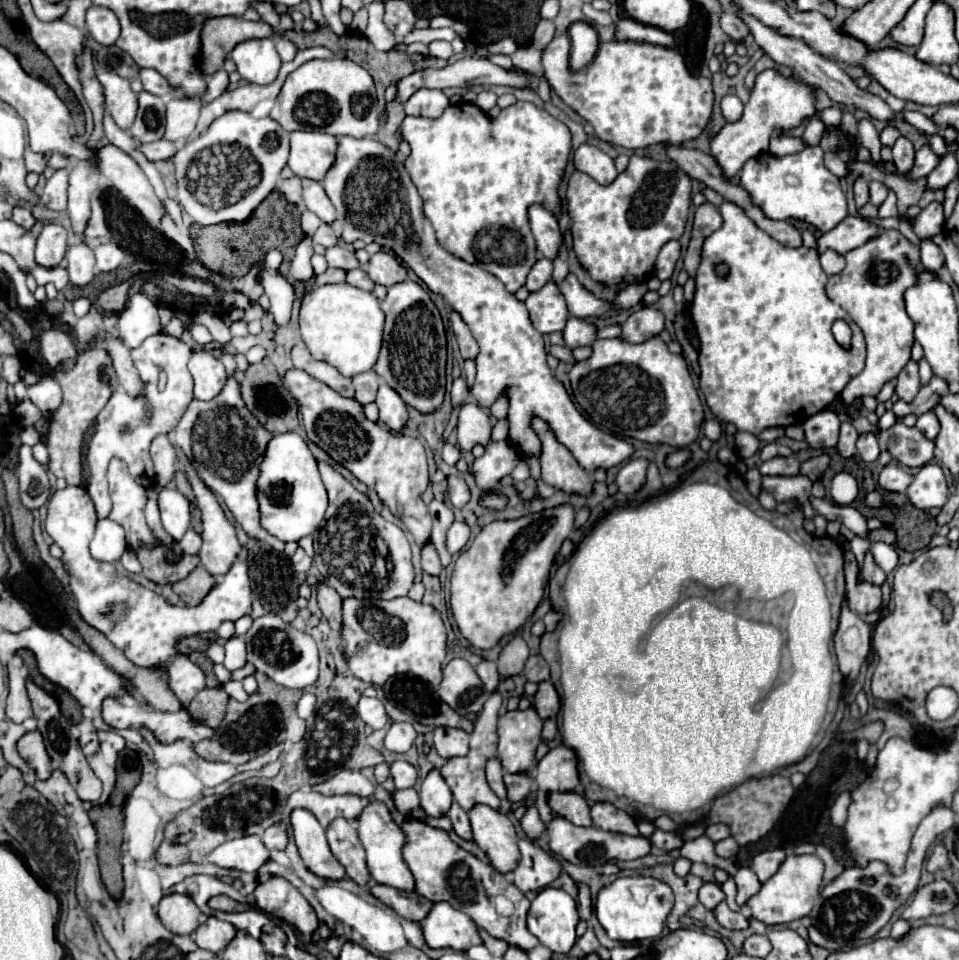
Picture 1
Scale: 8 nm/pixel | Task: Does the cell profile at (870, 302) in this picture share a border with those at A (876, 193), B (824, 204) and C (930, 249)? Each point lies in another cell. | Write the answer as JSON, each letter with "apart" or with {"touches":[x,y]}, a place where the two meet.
{"A":"apart","B":"apart","C":{"touches":[919,257]}}

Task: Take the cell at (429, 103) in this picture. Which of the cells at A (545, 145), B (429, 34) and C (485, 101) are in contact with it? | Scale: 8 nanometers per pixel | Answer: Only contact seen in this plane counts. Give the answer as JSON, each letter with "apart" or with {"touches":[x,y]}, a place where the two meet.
{"A":{"touches":[429,117]},"B":"apart","C":"apart"}

